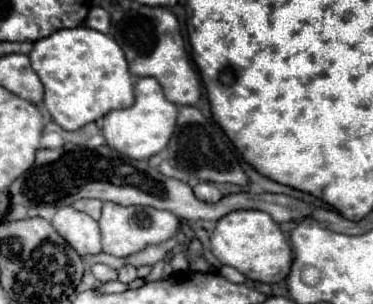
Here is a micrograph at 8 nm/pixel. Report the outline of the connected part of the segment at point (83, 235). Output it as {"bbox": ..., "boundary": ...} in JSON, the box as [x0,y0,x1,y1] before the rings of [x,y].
{"bbox":[51,207,101,257],"boundary":[[[61,207],[51,225],[57,229],[57,233],[61,233],[61,237],[65,237],[65,241],[69,241],[69,245],[81,257],[89,257],[101,251],[99,225],[87,213],[73,207]]]}

